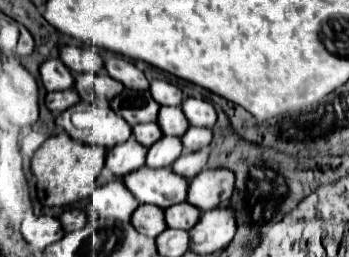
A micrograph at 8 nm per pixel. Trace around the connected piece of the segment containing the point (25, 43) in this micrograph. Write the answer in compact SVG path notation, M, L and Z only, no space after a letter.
M18 25L20 27L20 39L18 39L18 47L16 47L16 55L18 57L26 57L26 55L30 55L32 53L32 49L34 49L34 39L32 39L32 35L30 35L30 31L24 27L24 25Z

